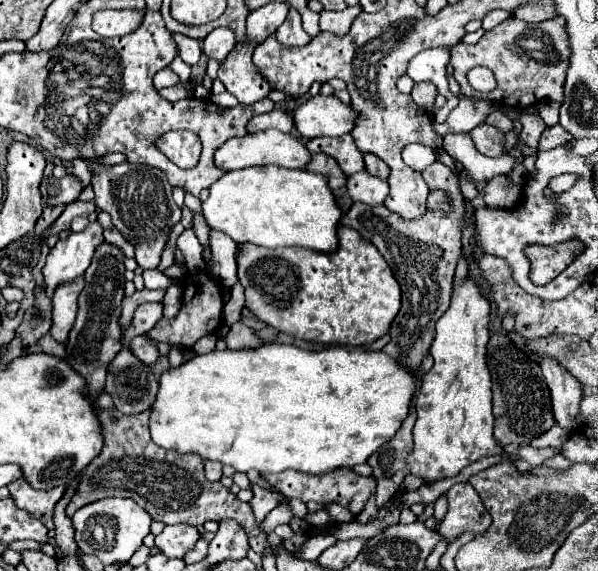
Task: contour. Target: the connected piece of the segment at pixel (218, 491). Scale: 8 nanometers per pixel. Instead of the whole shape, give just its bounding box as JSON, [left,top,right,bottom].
[65,407,275,555]

